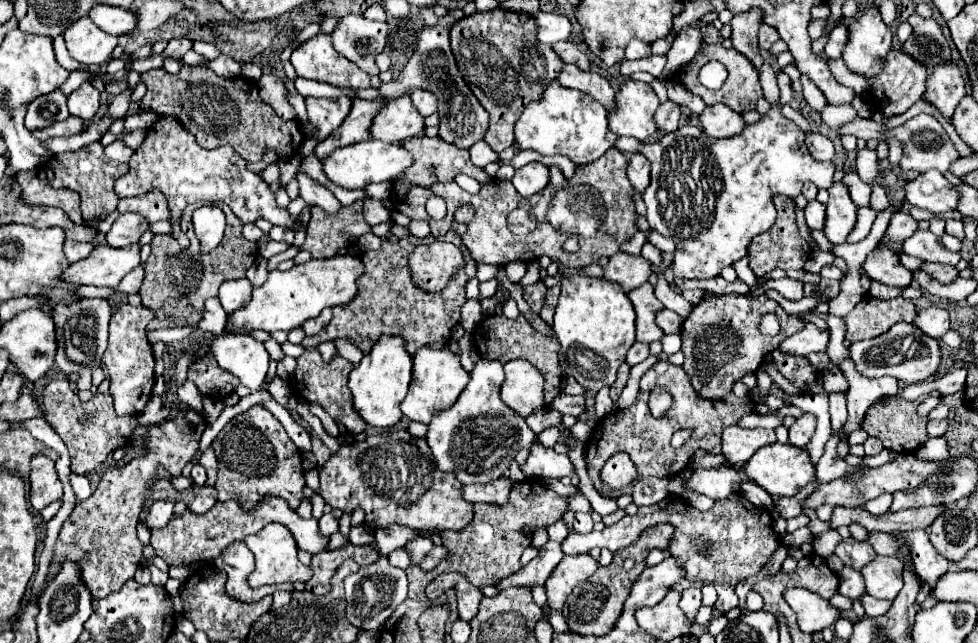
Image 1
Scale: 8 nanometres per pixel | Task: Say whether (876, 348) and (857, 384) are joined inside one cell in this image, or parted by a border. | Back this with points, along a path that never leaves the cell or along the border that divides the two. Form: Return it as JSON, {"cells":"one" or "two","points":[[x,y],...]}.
{"cells":"two","points":[[850,358],[855,364],[856,370],[862,376],[871,378],[894,377],[899,381]]}

